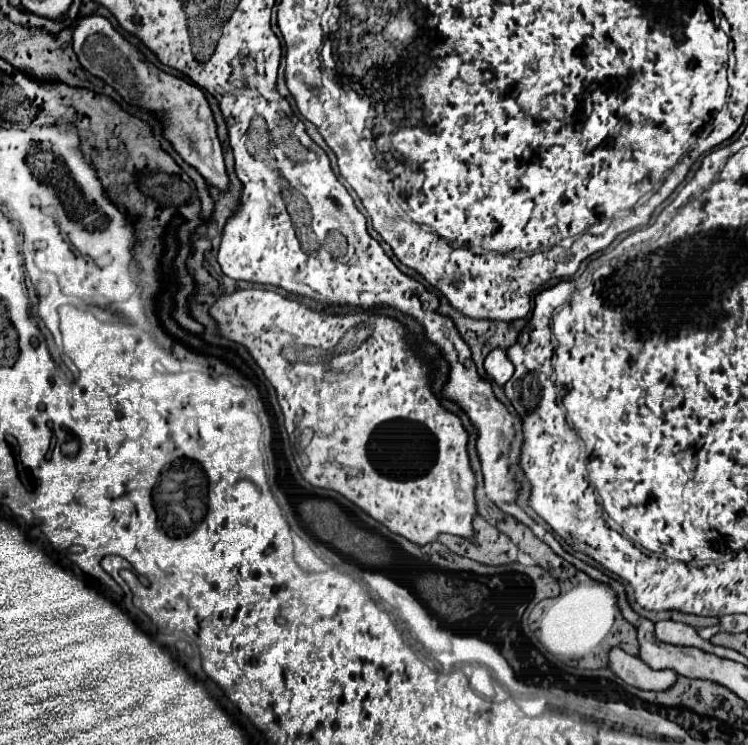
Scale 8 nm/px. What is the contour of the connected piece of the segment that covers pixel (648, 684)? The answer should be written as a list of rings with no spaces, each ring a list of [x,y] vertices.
[[[616,647],[610,649],[608,661],[610,661],[608,667],[614,671],[614,675],[618,675],[628,685],[634,685],[640,689],[660,691],[672,685],[672,681],[676,681],[676,673],[672,673],[672,669],[650,669],[638,657],[628,655],[626,651]]]

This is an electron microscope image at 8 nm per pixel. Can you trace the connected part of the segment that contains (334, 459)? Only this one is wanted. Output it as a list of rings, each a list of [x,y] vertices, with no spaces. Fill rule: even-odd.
[[[262,288],[224,295],[210,307],[210,315],[218,321],[224,337],[242,343],[250,351],[266,379],[278,391],[278,403],[284,413],[284,425],[290,435],[296,465],[310,485],[342,493],[392,533],[398,533],[412,543],[426,545],[434,541],[438,533],[472,539],[476,481],[466,453],[468,435],[462,429],[462,421],[440,407],[438,399],[430,393],[428,367],[406,343],[404,327],[398,321],[380,317],[371,310],[354,310],[350,315],[324,315],[322,311],[300,305],[288,295]],[[360,323],[368,325],[370,335],[358,349],[336,353],[340,339]],[[286,347],[292,347],[296,353],[294,359],[302,361],[288,361],[284,355]],[[326,351],[332,353],[332,357],[324,357]],[[304,431],[310,431],[310,443],[302,439]]]

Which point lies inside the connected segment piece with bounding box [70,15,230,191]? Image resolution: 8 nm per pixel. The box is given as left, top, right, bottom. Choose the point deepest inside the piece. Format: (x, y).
(191, 128)

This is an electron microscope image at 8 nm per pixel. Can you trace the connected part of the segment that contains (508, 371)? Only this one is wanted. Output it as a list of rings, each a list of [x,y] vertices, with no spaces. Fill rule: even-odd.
[[[494,349],[494,351],[486,357],[486,361],[484,361],[484,369],[486,369],[488,377],[490,377],[498,387],[504,387],[504,383],[506,383],[506,381],[510,379],[510,375],[514,373],[512,363],[508,361],[504,349]]]

